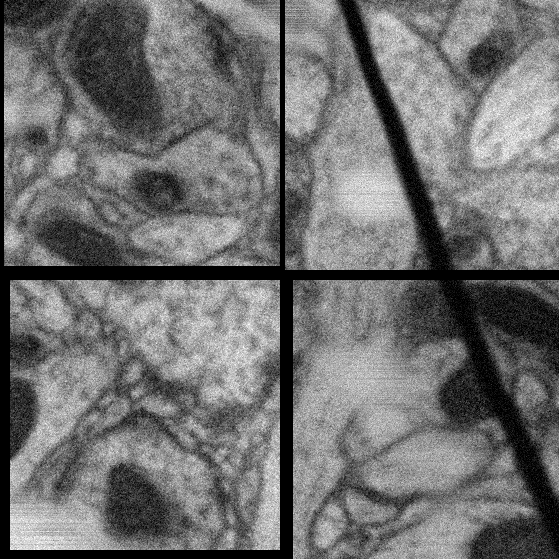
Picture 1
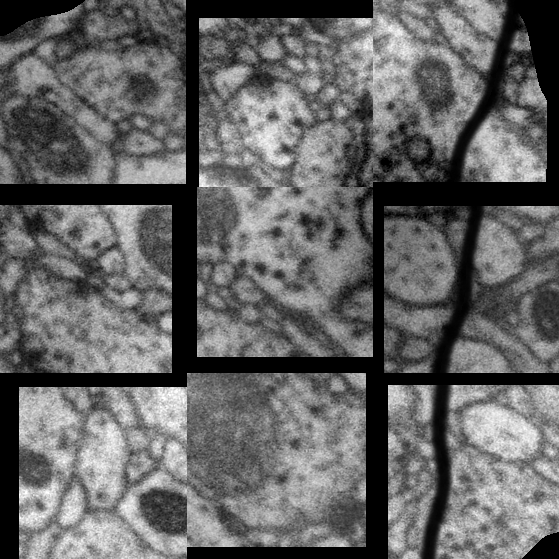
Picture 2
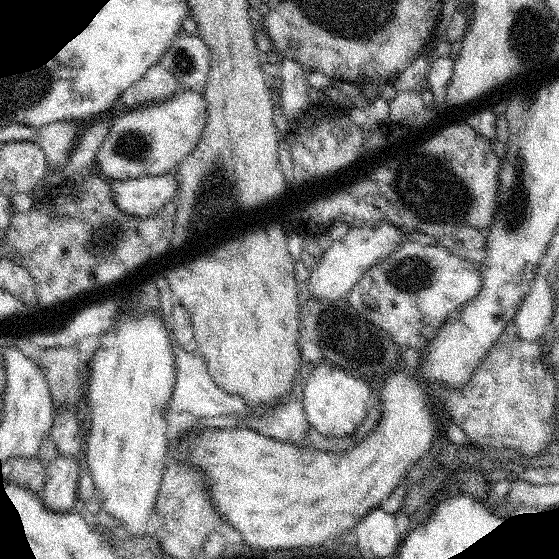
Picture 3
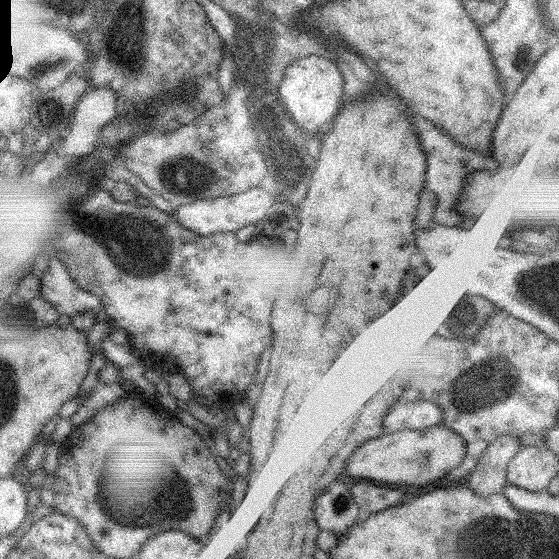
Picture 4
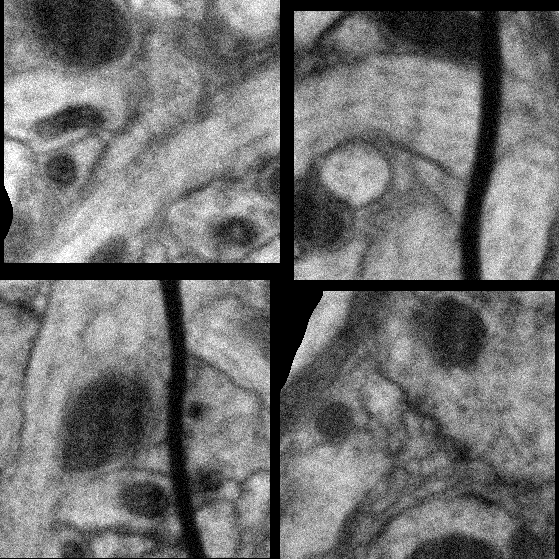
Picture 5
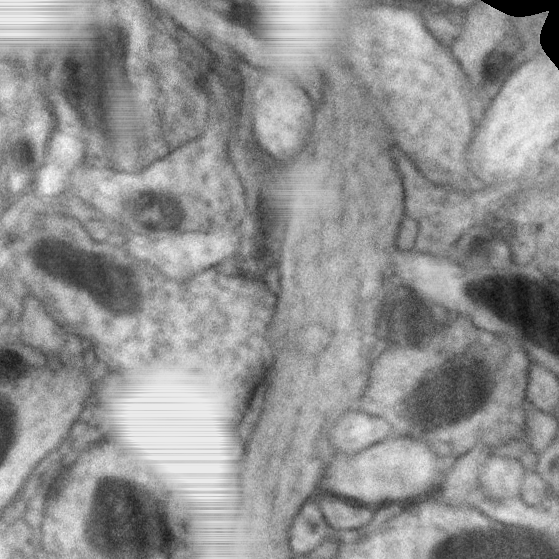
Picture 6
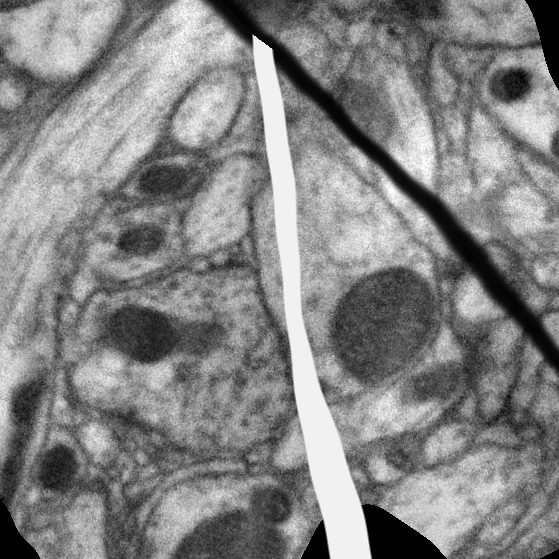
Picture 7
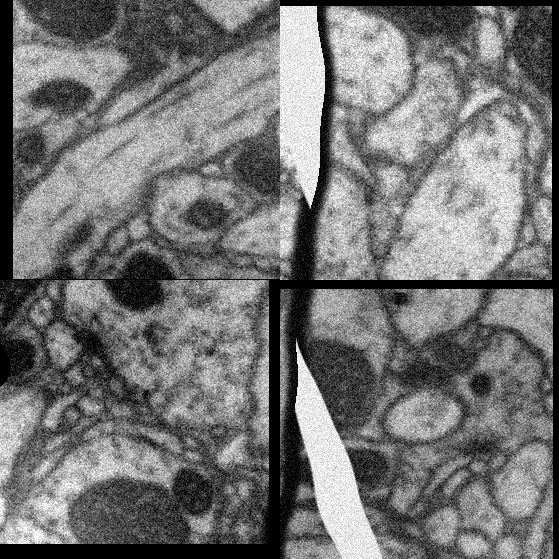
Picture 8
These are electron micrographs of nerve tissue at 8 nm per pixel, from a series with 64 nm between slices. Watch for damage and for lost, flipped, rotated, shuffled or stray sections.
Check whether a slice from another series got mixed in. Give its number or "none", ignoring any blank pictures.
2

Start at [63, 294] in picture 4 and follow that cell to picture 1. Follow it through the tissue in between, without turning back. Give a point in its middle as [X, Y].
[51, 312]

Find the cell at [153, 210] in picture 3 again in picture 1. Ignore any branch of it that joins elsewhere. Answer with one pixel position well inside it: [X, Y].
[378, 428]

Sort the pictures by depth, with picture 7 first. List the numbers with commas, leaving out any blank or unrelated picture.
7, 8, 5, 3, 4, 6, 1

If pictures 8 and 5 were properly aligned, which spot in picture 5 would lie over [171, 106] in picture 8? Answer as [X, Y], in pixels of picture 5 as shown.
[196, 125]

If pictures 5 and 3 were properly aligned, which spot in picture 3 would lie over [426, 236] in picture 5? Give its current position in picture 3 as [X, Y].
[249, 361]

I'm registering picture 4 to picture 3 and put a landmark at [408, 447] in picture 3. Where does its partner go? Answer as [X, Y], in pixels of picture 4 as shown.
[267, 26]

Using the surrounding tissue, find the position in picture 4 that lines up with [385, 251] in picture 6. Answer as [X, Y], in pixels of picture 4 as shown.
[402, 220]

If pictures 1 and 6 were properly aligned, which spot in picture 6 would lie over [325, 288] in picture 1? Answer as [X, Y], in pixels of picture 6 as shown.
[294, 295]

